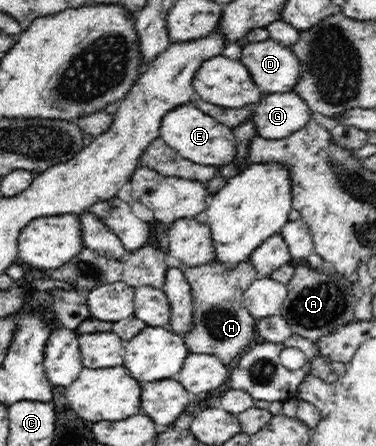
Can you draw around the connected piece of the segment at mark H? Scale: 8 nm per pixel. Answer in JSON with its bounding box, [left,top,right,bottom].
[183,259,259,366]

